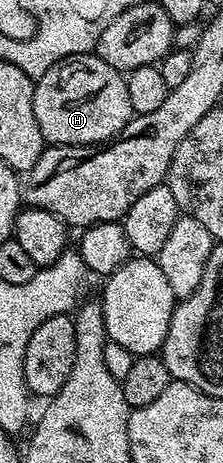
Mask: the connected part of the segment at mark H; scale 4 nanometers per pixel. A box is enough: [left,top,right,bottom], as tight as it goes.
[34,52,133,146]

